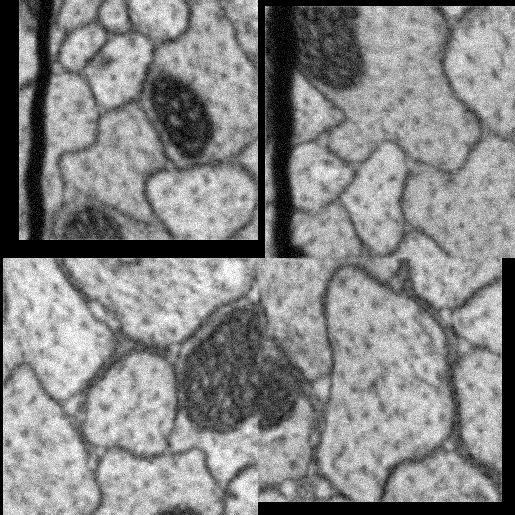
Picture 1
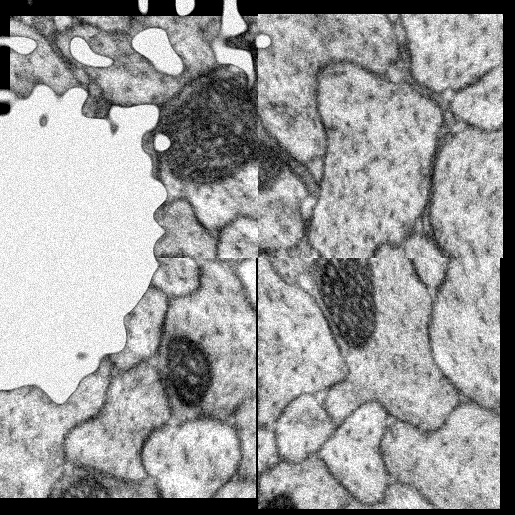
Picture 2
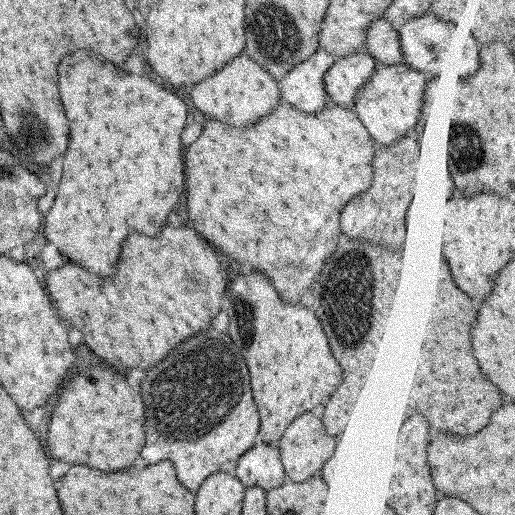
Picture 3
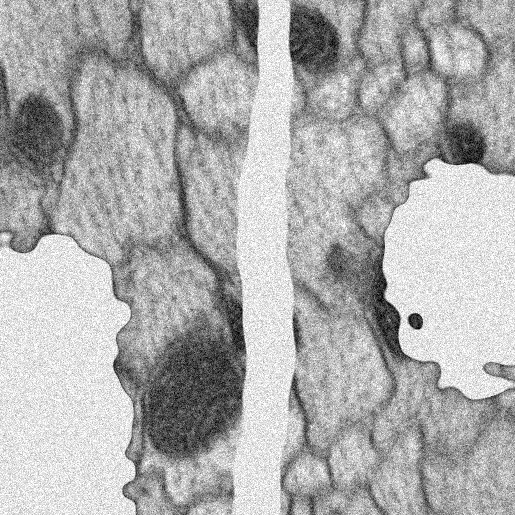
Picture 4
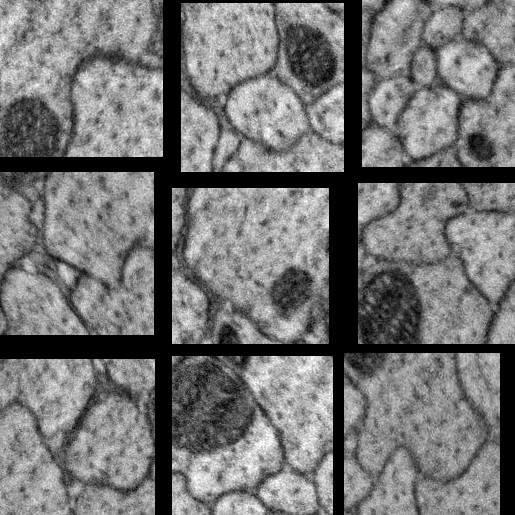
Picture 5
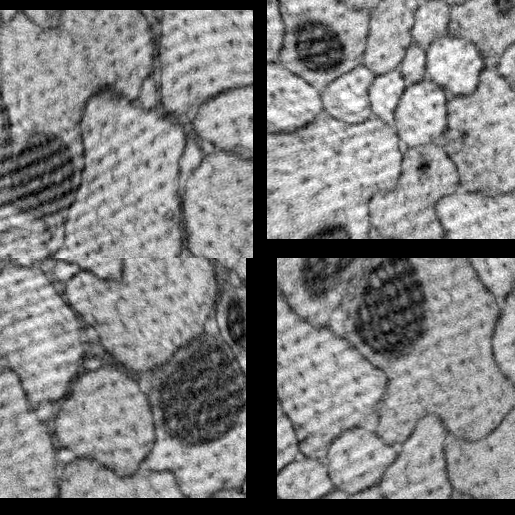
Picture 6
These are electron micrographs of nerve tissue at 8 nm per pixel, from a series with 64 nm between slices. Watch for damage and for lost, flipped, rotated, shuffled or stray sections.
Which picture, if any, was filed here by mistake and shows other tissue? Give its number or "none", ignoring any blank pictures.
none

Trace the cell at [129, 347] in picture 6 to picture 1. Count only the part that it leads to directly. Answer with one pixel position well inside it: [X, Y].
[196, 268]

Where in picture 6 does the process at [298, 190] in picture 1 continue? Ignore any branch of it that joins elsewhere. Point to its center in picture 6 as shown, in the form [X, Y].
[357, 460]

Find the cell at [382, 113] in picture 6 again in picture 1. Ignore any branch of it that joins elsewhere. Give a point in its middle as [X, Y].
[81, 46]

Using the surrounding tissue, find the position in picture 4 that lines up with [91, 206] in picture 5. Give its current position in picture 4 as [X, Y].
[104, 210]

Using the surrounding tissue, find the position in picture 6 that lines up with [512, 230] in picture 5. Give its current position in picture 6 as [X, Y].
[499, 208]

